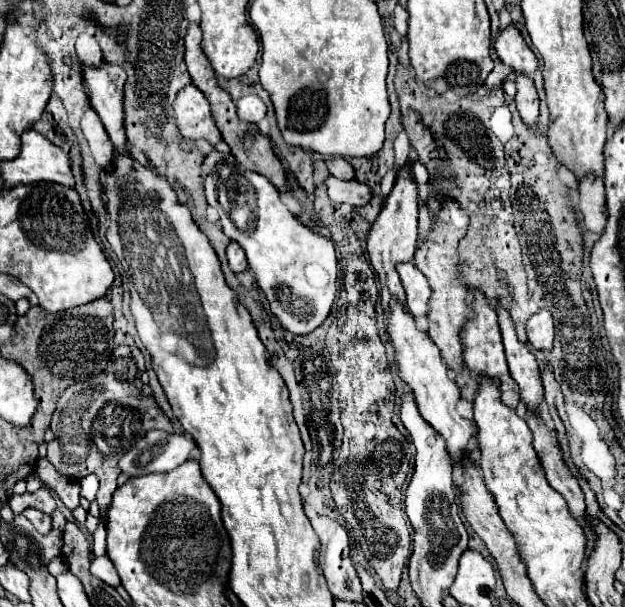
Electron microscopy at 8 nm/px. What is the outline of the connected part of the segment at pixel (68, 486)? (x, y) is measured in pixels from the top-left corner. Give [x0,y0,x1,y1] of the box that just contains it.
[35,458,80,510]

